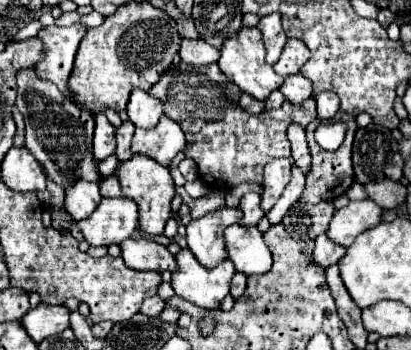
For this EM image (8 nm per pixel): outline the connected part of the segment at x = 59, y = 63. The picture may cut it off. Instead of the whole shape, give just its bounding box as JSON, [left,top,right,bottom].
[36,23,86,97]

